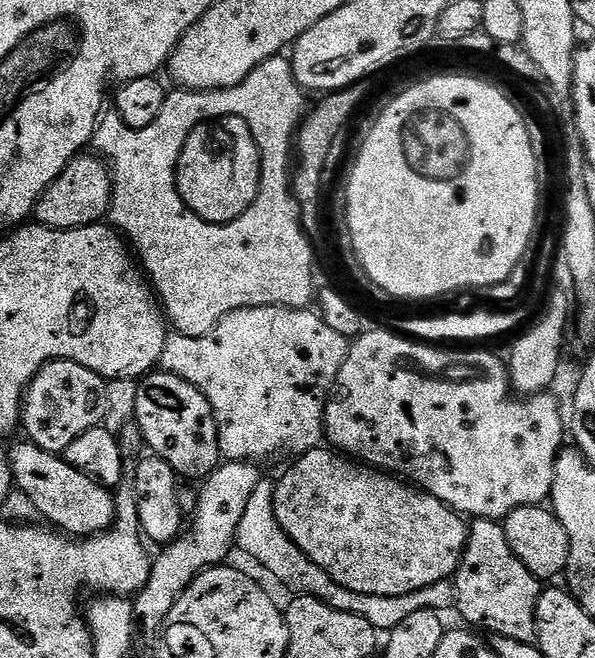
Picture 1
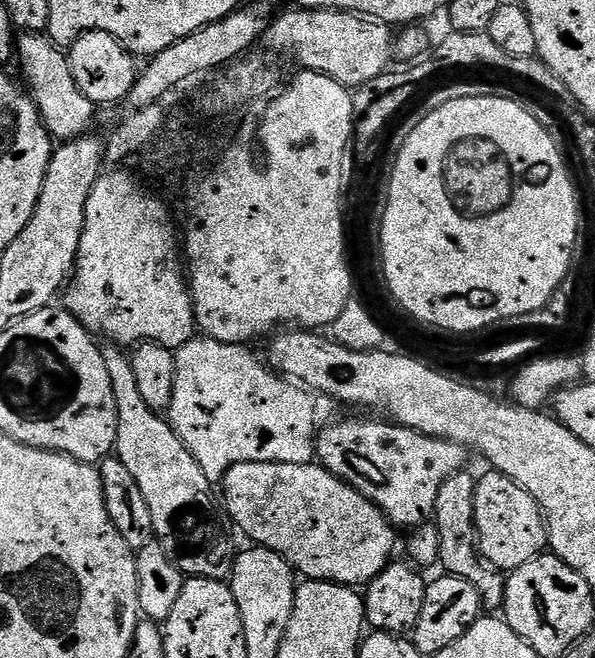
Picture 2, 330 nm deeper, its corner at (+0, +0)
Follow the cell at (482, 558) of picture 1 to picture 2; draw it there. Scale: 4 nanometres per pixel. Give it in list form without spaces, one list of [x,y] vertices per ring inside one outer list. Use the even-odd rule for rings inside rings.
[[[450,479],[440,488],[440,502],[434,517],[440,530],[440,560],[451,575],[466,578],[480,588],[485,609],[496,610],[503,605],[506,580],[493,564],[488,563],[478,547],[478,533],[469,512],[474,504],[473,485],[460,484],[456,488],[456,483],[455,479]]]

